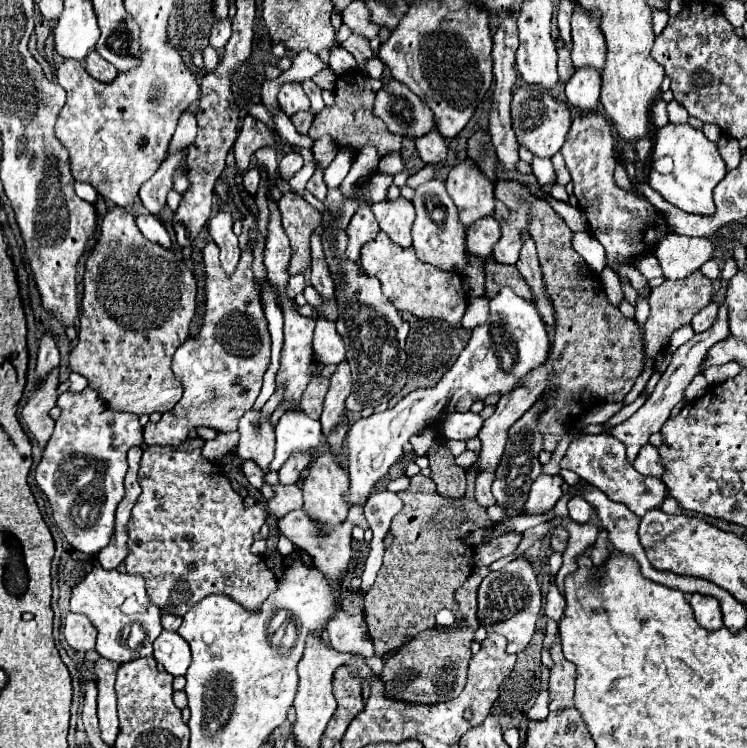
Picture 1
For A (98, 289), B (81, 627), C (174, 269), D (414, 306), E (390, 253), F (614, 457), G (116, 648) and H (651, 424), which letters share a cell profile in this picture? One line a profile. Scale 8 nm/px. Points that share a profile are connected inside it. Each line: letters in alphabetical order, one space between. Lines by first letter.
A C
B
D E
F
G
H

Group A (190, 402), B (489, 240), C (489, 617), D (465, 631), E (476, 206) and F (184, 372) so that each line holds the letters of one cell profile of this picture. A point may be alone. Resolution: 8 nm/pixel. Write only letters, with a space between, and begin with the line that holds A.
A F
B
C
D
E

